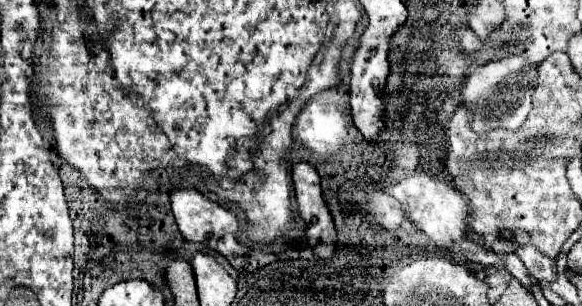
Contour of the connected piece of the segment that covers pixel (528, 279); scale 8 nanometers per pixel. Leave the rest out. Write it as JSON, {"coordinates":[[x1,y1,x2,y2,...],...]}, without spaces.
{"coordinates":[[509,255,509,257,515,257,515,259,507,259,507,269,509,269,509,273,513,275,513,277,517,277,527,289,531,289,531,285,533,285,533,277,527,273,527,267,521,263,521,259,517,257,517,255]]}

